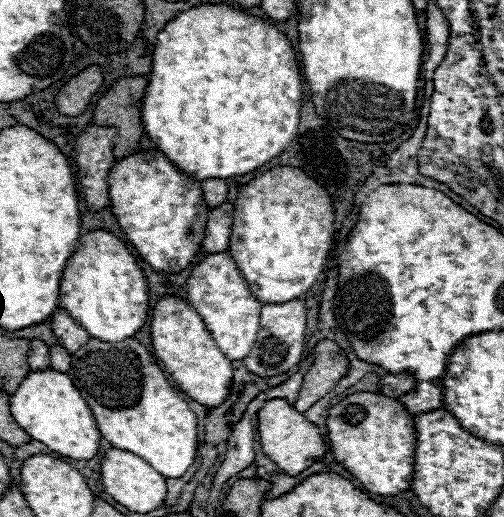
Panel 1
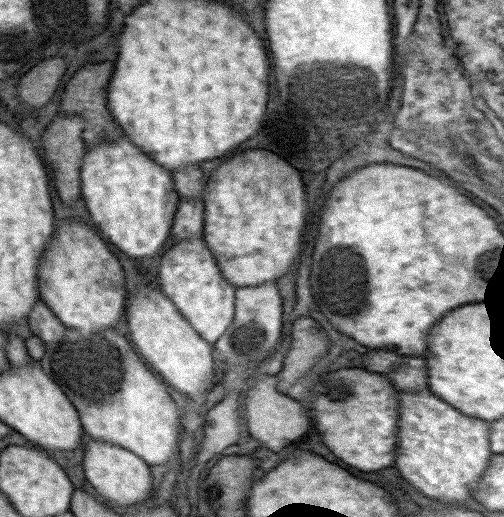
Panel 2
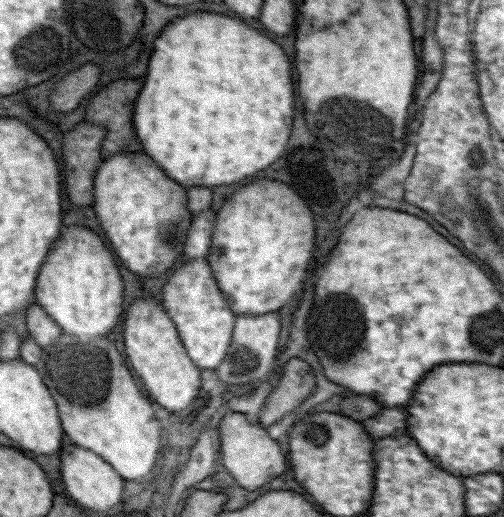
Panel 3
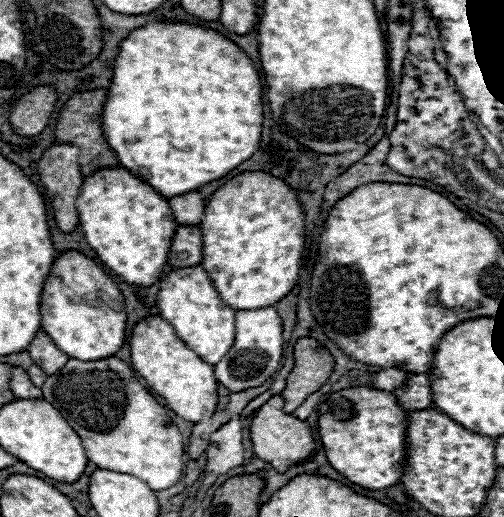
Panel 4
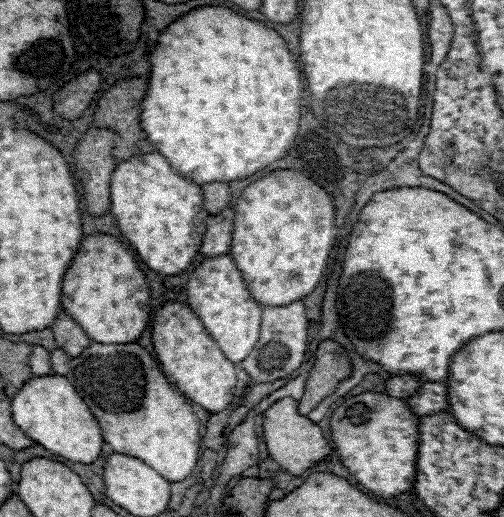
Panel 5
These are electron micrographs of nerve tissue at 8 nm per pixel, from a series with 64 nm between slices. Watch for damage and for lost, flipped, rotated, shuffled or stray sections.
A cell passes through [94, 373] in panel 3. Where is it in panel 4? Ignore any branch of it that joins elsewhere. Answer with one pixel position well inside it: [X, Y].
[123, 428]

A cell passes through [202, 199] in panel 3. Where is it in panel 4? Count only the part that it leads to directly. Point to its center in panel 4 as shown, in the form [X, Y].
[188, 210]

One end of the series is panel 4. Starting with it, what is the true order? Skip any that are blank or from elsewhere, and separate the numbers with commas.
4, 2, 5, 1, 3

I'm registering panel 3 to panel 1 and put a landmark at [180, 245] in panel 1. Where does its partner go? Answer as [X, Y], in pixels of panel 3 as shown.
[160, 252]

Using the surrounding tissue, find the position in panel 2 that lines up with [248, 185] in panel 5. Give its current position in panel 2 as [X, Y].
[217, 164]

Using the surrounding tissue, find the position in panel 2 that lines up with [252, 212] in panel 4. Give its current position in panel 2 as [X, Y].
[255, 192]

